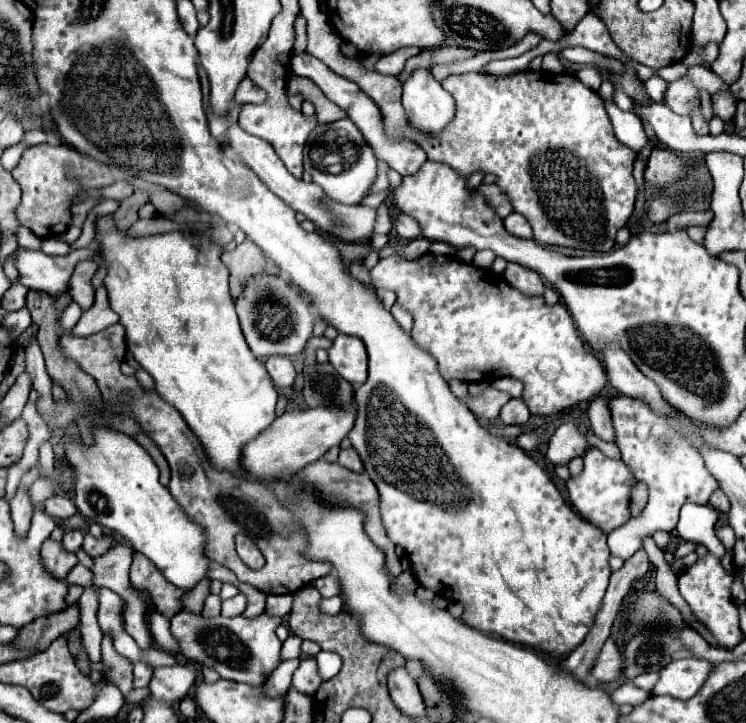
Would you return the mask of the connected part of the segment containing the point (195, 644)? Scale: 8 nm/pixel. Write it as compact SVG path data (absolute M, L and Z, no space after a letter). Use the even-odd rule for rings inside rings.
M180 611L172 617L170 629L180 643L182 655L190 661L198 661L216 669L222 679L260 685L280 663L282 641L276 637L276 627L280 623L280 617L272 617L268 613L260 613L254 619L246 619L242 615L232 619L222 615L206 619L202 615Z

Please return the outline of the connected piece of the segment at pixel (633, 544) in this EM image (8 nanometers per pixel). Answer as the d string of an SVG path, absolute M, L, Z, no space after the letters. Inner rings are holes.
M616 395L608 399L612 423L616 429L616 445L620 447L622 461L630 465L634 479L644 481L650 491L650 501L644 509L644 513L636 519L626 521L626 525L620 525L608 535L608 547L610 553L628 559L638 549L642 549L642 537L652 535L654 531L674 531L678 523L678 513L684 503L698 503L706 505L710 495L718 489L718 481L706 471L706 465L702 461L702 455L690 445L688 439L684 439L680 433L676 433L672 427L668 427L668 421L664 417L658 417L644 401Z

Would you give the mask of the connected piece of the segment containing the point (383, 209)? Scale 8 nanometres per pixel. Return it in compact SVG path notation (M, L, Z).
M382 203L376 213L378 213L378 221L376 221L376 225L374 225L374 233L372 233L372 235L388 235L390 227L392 227L390 205L388 205L388 203Z

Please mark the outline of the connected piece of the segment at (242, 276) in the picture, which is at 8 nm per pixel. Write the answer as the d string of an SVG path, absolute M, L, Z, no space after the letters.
M250 239L236 245L234 249L226 249L222 253L222 261L230 269L230 291L234 301L242 295L244 283L256 273L262 273L266 265L264 253Z

